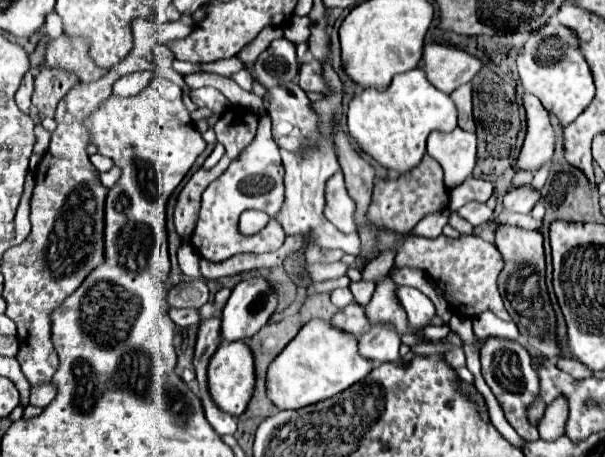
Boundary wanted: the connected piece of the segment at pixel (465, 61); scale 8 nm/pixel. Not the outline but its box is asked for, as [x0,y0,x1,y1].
[423,42,483,94]

